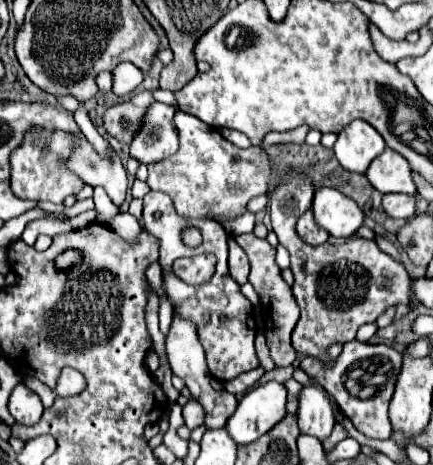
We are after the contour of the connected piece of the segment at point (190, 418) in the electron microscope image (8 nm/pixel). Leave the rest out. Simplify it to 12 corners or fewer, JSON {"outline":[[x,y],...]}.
{"outline":[[199,402],[183,406],[183,418],[191,430],[203,424]]}

